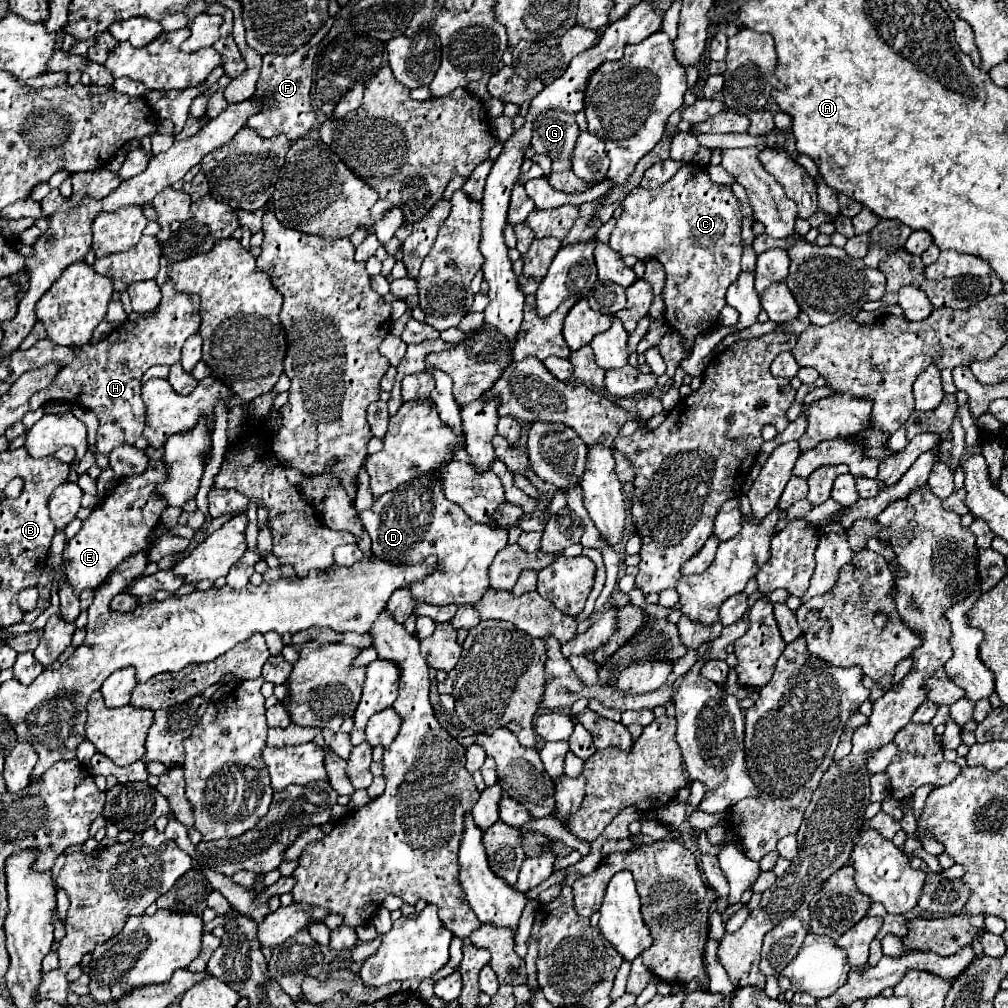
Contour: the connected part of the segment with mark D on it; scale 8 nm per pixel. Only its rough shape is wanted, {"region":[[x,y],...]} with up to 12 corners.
{"region":[[437,472],[359,518],[375,556],[437,572],[417,602],[477,604],[507,530],[469,520]]}

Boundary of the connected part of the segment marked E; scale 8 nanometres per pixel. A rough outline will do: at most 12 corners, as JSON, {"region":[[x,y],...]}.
{"region":[[161,460],[119,480],[67,542],[77,596],[137,552],[149,562],[191,540],[155,534],[167,508]]}

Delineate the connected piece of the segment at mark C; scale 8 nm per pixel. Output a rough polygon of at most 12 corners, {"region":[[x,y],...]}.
{"region":[[685,164],[633,188],[609,246],[659,260],[665,320],[717,324],[741,274],[741,204]]}

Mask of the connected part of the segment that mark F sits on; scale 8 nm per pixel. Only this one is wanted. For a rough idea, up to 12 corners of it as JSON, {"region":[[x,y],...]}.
{"region":[[318,47],[263,56],[247,126],[261,136],[305,136],[315,124]]}

